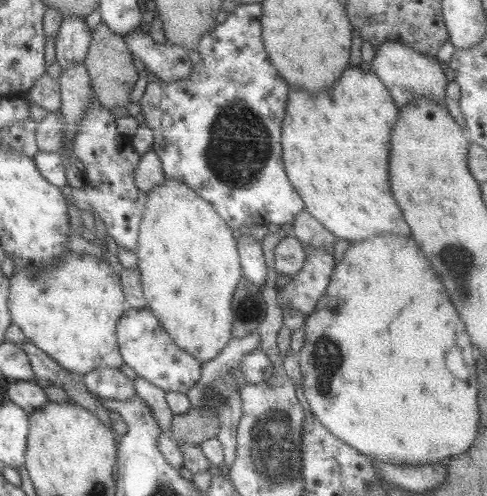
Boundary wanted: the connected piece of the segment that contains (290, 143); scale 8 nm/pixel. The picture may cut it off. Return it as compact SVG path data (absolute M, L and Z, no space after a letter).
M347 66L337 78L337 81L329 88L319 91L319 94L307 94L307 91L299 92L297 89L289 89L287 103L285 103L285 117L281 123L281 148L282 148L282 161L284 164L285 174L295 192L300 196L304 204L304 211L313 216L326 230L329 230L334 237L339 240L343 239L349 244L360 242L369 236L375 234L401 234L407 236L409 228L403 222L401 210L393 198L392 192L387 188L387 160L389 160L389 151L391 150L391 129L395 125L397 119L398 108L390 92L385 88L383 82L375 76L371 70L363 73L363 70L357 67Z

